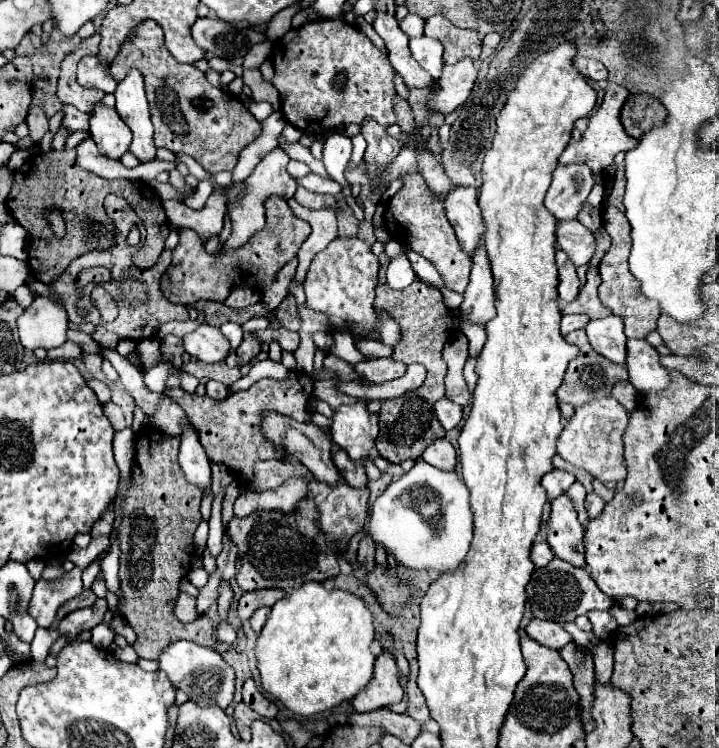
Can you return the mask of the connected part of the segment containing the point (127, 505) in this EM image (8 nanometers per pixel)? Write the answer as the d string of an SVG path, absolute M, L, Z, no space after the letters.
M146 423L136 433L136 455L134 455L134 461L142 471L142 485L138 489L130 487L122 497L122 521L118 525L118 543L120 543L120 579L122 579L122 591L126 599L120 603L120 613L138 635L134 643L134 651L142 659L156 659L156 655L160 655L168 643L180 639L188 639L200 645L214 645L212 621L210 625L204 625L200 623L202 619L198 619L194 625L184 625L174 617L174 603L176 603L176 595L180 593L178 583L190 573L192 557L194 557L192 537L202 519L200 515L202 493L198 487L190 485L182 475L182 469L178 465L178 443L180 443L180 435L172 437L156 429L154 425Z

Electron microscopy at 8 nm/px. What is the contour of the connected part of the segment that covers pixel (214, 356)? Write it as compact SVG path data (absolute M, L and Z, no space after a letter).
M202 323L196 331L184 337L184 349L204 363L216 363L224 361L230 353L230 341L222 335L220 329Z

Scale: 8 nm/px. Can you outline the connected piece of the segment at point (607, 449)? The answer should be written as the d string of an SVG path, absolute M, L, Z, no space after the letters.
M594 399L576 409L574 417L564 427L558 439L558 453L572 465L586 469L598 481L622 481L624 479L624 457L622 457L622 433L628 425L628 411L614 399Z

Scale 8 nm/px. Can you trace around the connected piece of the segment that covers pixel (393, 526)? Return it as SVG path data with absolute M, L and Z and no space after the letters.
M418 459L408 473L388 483L374 501L366 533L406 569L436 575L454 571L464 561L472 541L468 489L454 471L442 471Z

